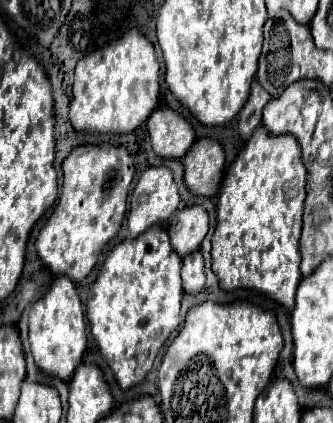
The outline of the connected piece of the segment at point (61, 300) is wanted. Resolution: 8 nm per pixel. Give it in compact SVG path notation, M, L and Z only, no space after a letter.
M55 276L47 288L47 292L31 306L29 314L29 344L35 358L35 364L47 372L55 374L61 380L69 380L75 372L75 366L81 362L87 336L85 336L85 314L81 298L67 276Z

